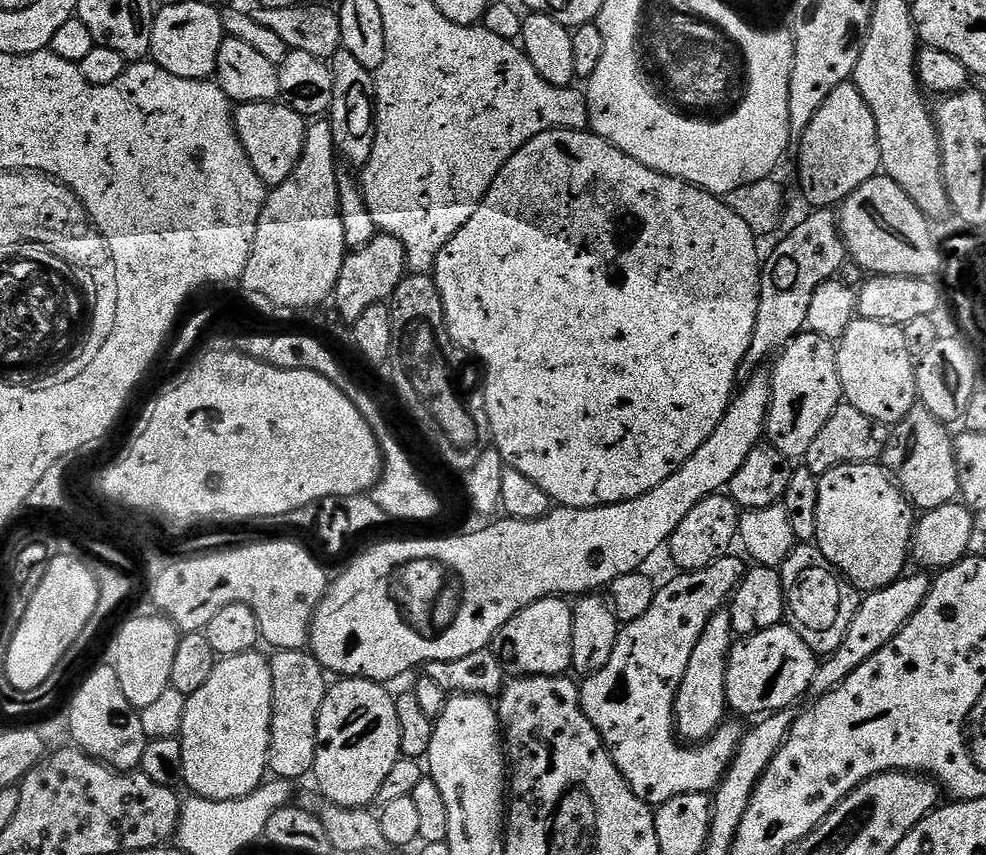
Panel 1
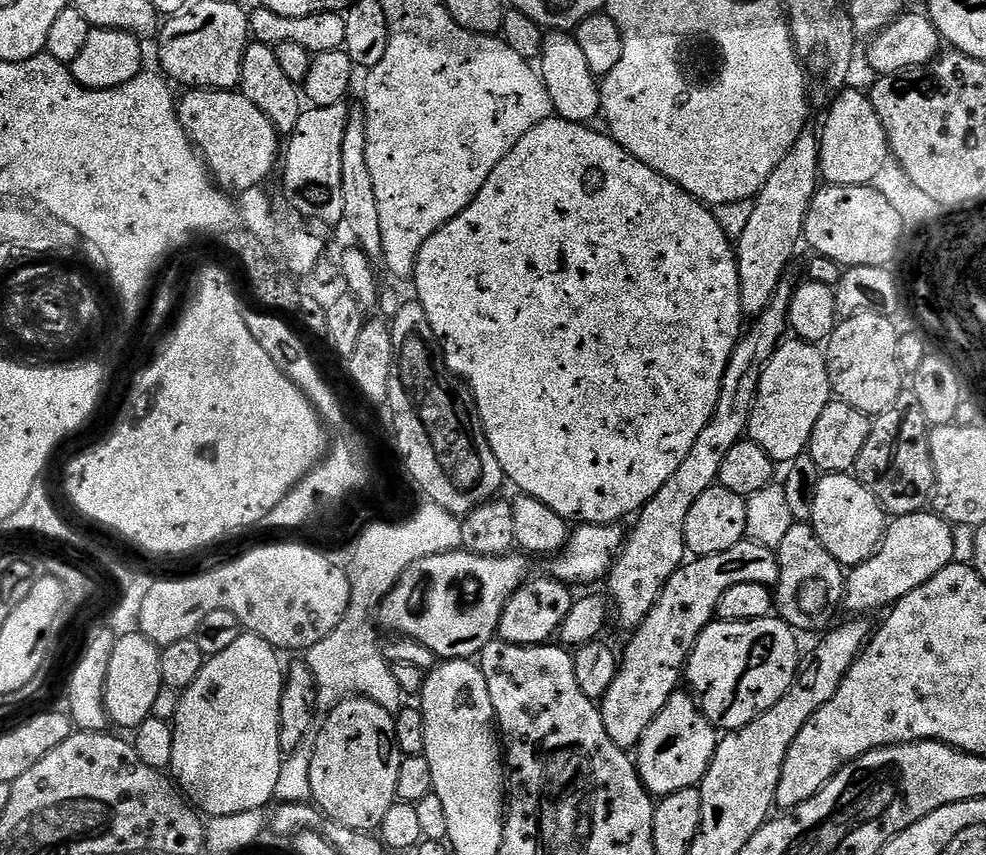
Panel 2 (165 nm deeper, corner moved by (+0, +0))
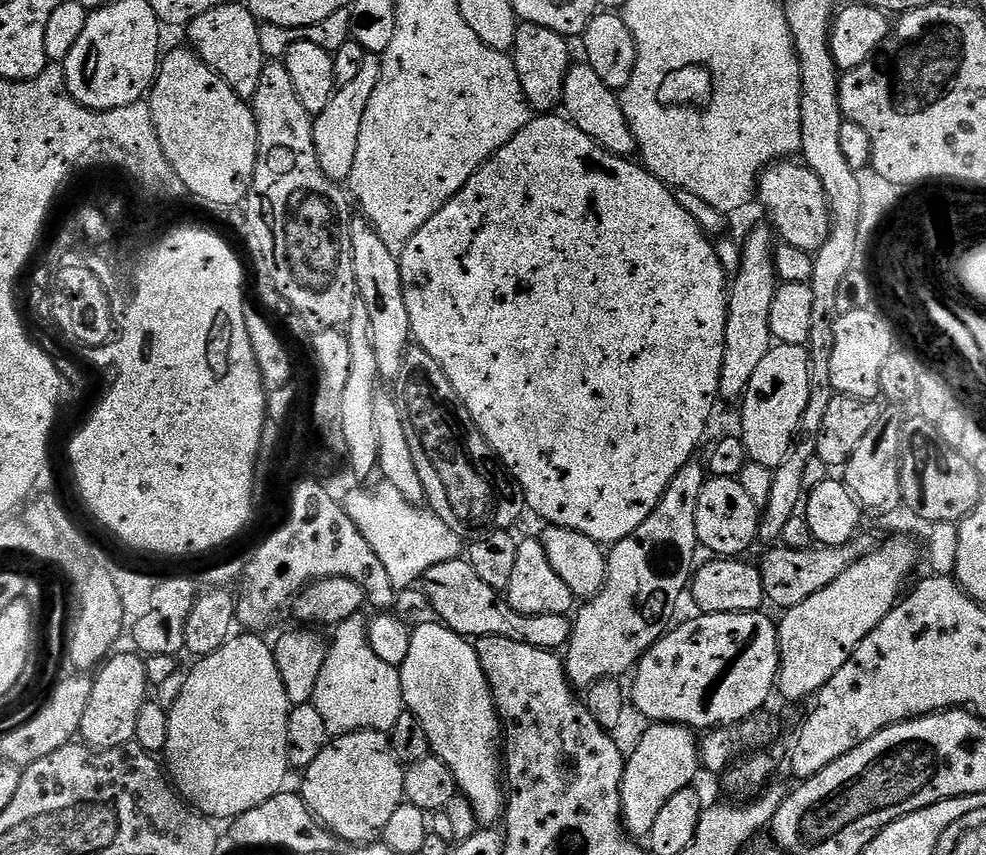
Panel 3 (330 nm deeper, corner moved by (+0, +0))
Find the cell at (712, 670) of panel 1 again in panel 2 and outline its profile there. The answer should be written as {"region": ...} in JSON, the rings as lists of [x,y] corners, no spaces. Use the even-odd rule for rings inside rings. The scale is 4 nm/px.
{"region":[[[678,690],[669,698],[666,706],[658,710],[658,718],[650,722],[646,734],[642,734],[640,743],[634,749],[634,763],[640,780],[656,798],[697,787],[710,770],[717,743],[716,725],[704,717],[699,703],[687,691]]]}

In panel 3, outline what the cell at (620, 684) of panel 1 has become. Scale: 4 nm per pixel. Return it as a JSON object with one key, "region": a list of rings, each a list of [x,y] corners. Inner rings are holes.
{"region":[[[865,534],[857,535],[855,540],[849,544],[843,544],[837,548],[825,548],[813,546],[810,548],[785,548],[783,546],[772,546],[767,549],[764,561],[759,561],[758,567],[760,577],[764,580],[764,591],[767,599],[772,600],[780,607],[787,610],[806,602],[818,590],[830,586],[842,570],[846,570],[855,560],[860,560],[864,555],[872,551],[874,541]]]}

